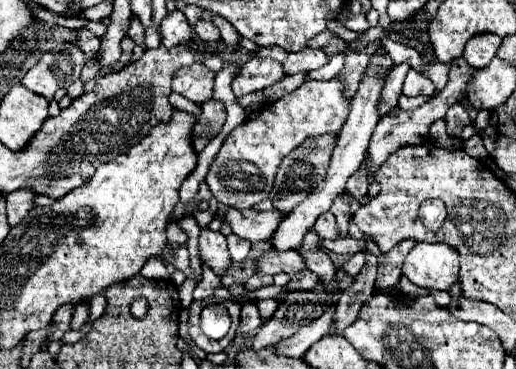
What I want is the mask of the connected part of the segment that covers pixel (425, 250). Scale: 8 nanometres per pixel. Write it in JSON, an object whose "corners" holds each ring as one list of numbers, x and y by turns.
{"corners":[[416,243,408,253,402,275,418,287,450,291,458,281,458,253,442,243]]}

